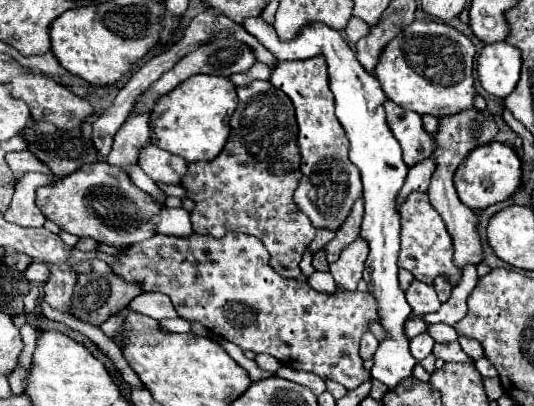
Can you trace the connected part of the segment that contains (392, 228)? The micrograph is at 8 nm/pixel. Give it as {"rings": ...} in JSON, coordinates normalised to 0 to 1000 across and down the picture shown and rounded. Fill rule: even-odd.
{"rings":[[[487,39],[464,44],[457,54],[461,79],[468,79],[476,94],[483,94],[521,148],[566,148],[566,143],[588,143],[607,138],[614,158],[614,187],[618,187],[618,222],[625,232],[629,251],[629,291],[640,305],[648,340],[655,350],[652,360],[652,389],[663,409],[674,419],[678,438],[678,493],[682,493],[682,537],[674,562],[674,586],[689,596],[689,635],[682,660],[682,690],[689,700],[689,719],[700,724],[712,754],[715,773],[715,808],[723,813],[727,833],[708,852],[700,872],[700,901],[693,911],[697,931],[719,941],[727,956],[745,951],[757,931],[772,926],[772,906],[779,887],[772,882],[764,862],[764,833],[757,823],[757,793],[764,788],[772,759],[757,734],[757,719],[745,704],[745,621],[749,621],[749,527],[742,507],[745,473],[760,443],[764,414],[753,399],[753,369],[745,360],[745,345],[730,325],[723,305],[719,281],[719,246],[723,232],[712,217],[712,202],[700,182],[689,182],[674,153],[667,148],[663,123],[648,108],[644,89],[629,74],[618,74],[610,64],[573,64],[551,103],[521,103],[521,89],[513,84],[513,69],[502,64]]]}

